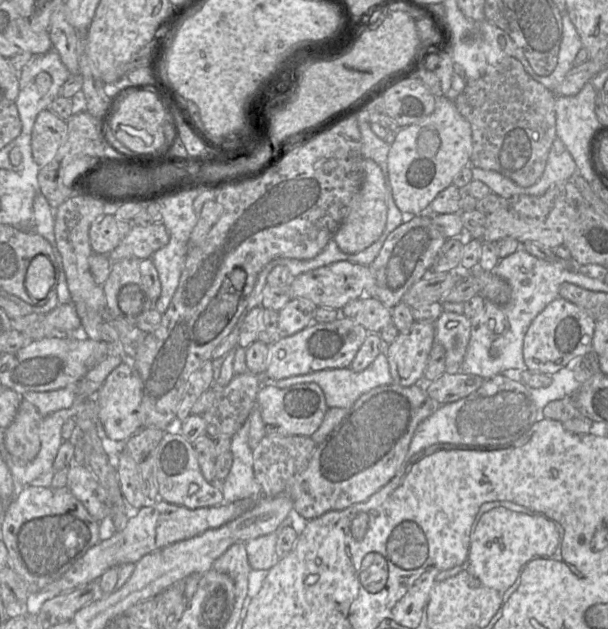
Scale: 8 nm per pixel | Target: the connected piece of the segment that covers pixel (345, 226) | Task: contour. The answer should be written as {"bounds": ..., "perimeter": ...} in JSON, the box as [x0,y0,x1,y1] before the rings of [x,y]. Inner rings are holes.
{"bounds":[333,158,387,254],"perimeter":[[[363,158],[363,179],[359,190],[347,206],[342,222],[333,236],[339,249],[348,254],[360,252],[382,235],[387,221],[384,177],[379,165],[369,158]]]}

